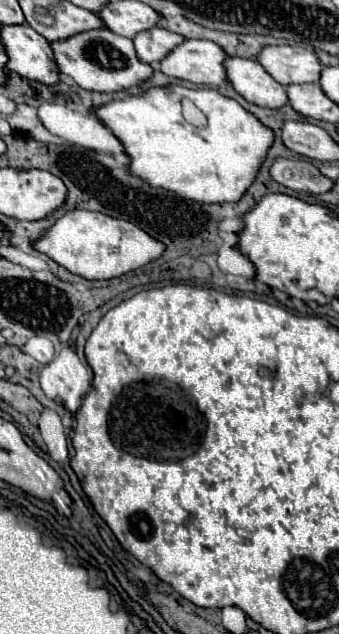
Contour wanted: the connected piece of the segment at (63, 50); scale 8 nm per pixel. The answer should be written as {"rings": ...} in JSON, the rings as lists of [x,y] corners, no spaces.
{"rings":[[[93,29],[71,35],[63,41],[51,41],[53,47],[53,61],[59,67],[61,75],[71,77],[79,87],[87,91],[101,91],[101,93],[115,93],[121,89],[129,89],[147,77],[151,77],[153,67],[145,65],[137,59],[133,41],[125,39],[109,29]]]}

